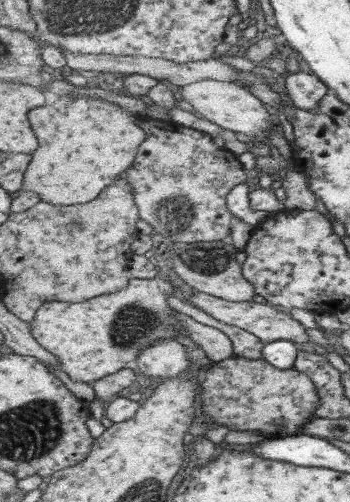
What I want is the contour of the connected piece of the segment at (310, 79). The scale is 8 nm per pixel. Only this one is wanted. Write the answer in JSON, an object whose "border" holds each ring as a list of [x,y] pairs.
{"border":[[[294,68],[285,79],[285,88],[294,105],[309,112],[317,112],[319,102],[325,98],[327,93],[331,92],[327,83],[317,75]]]}

